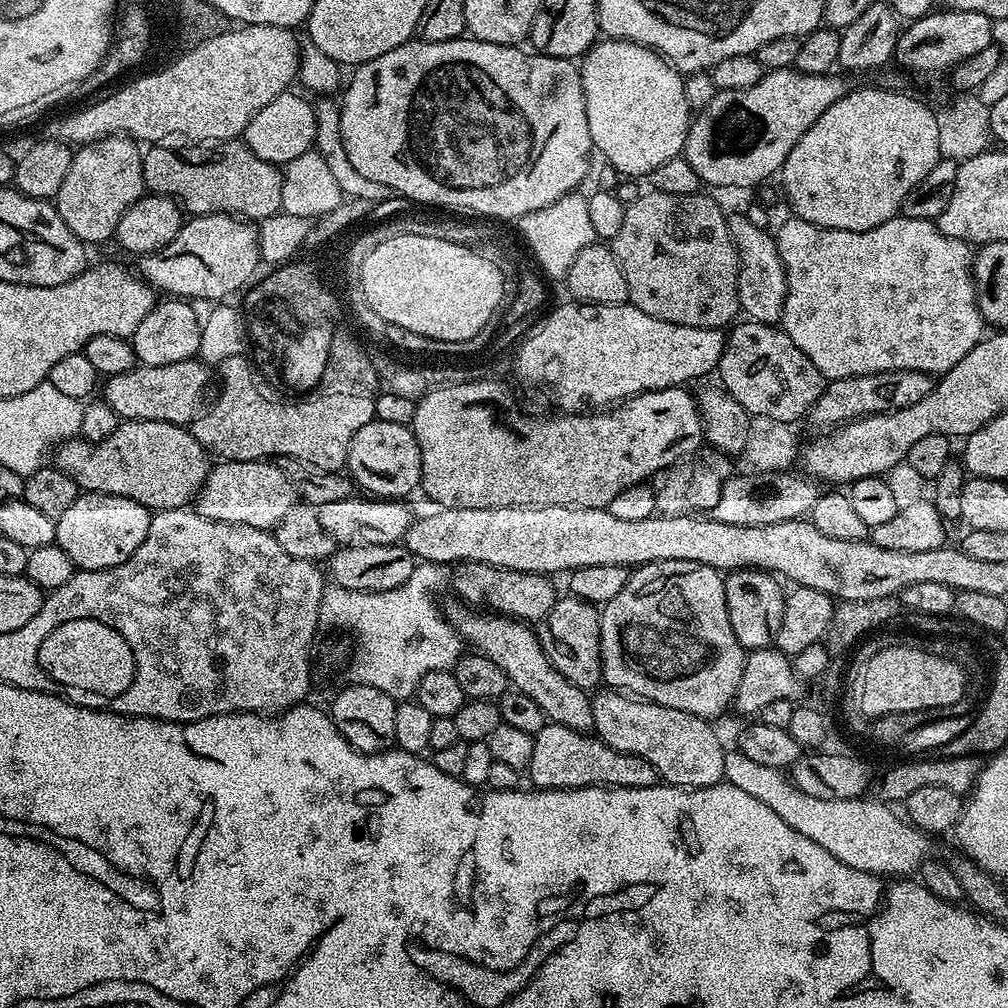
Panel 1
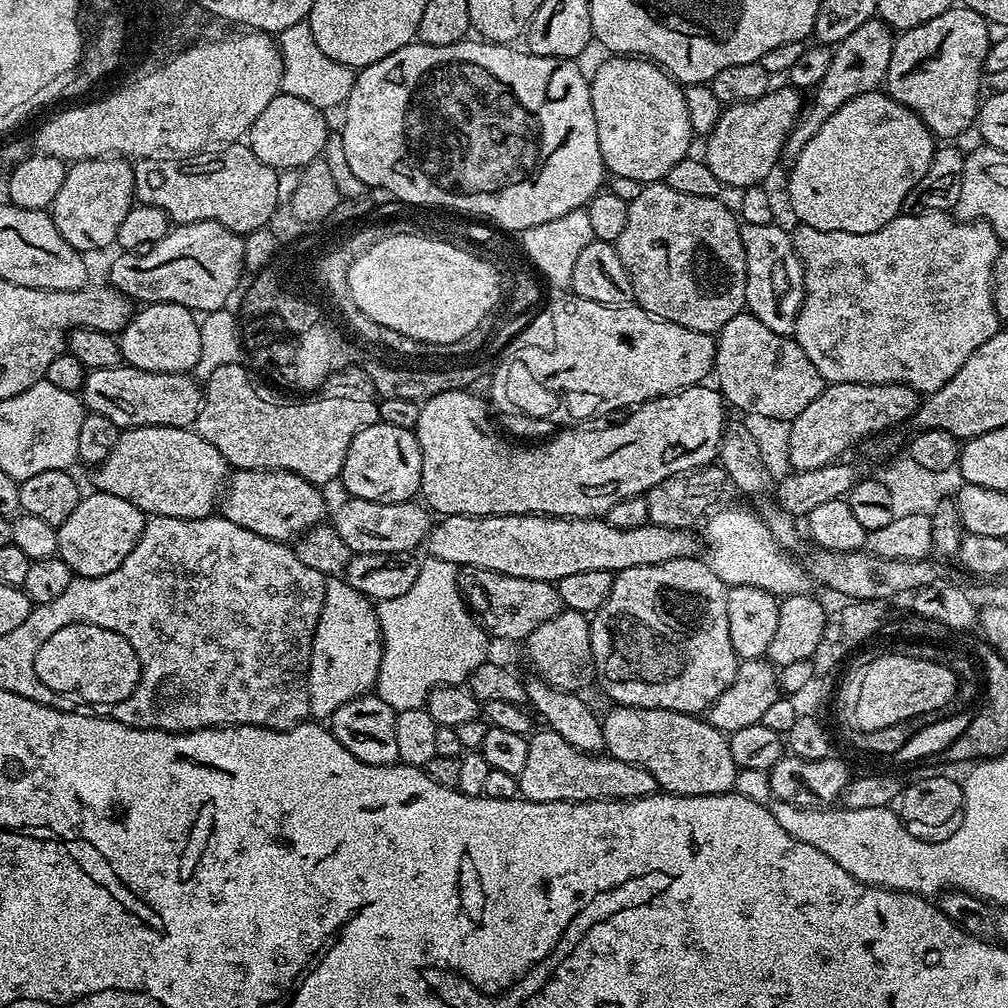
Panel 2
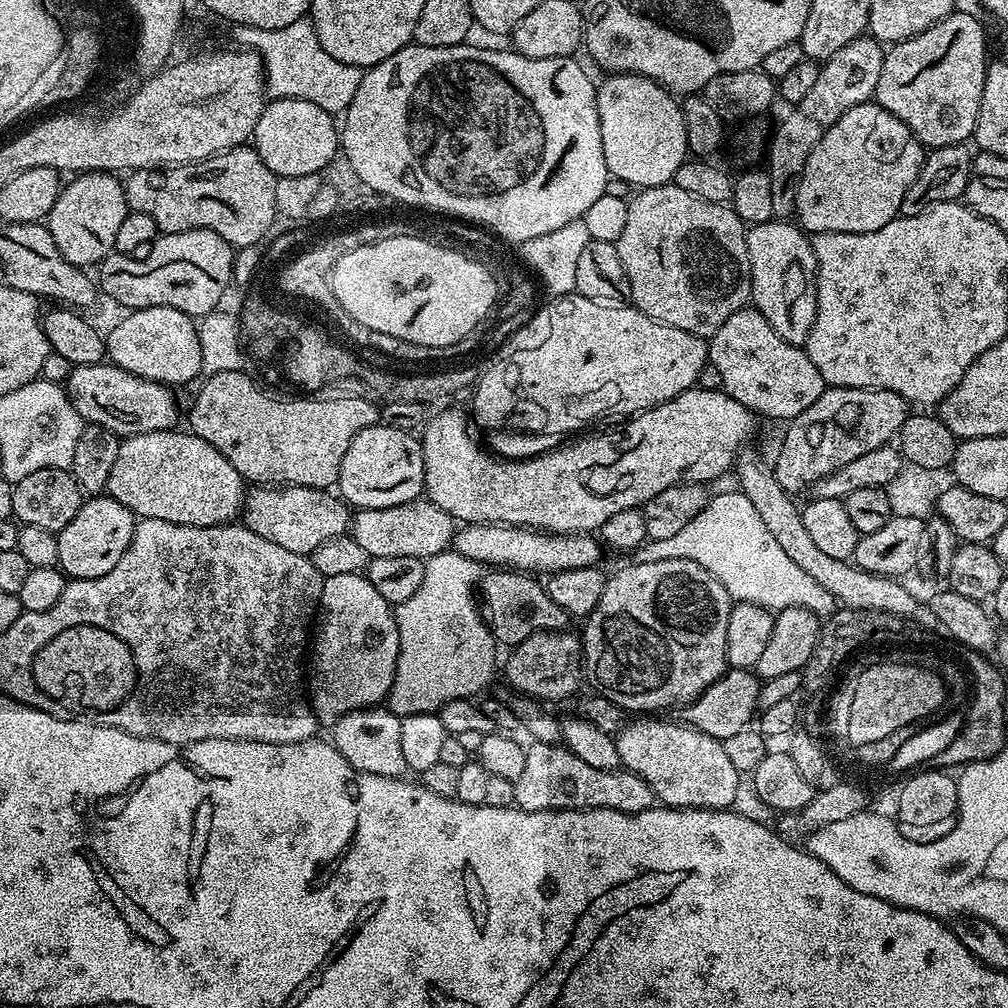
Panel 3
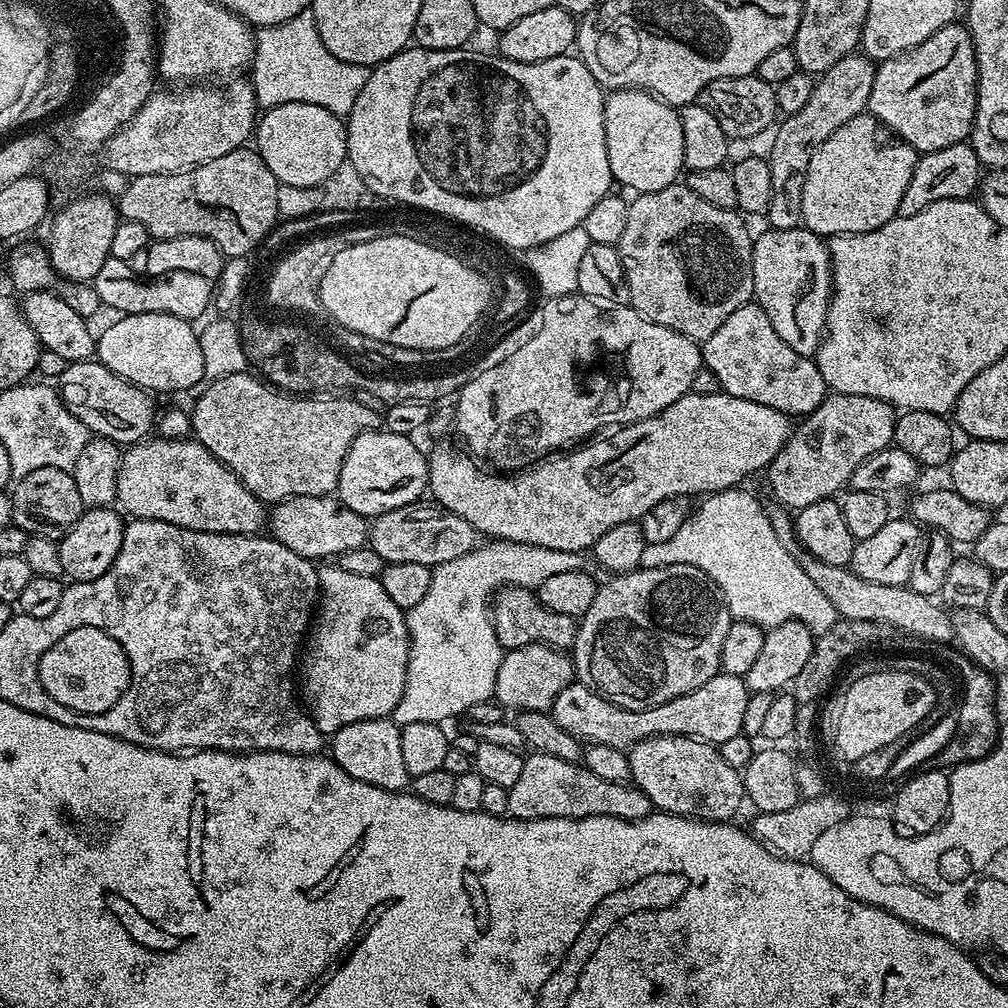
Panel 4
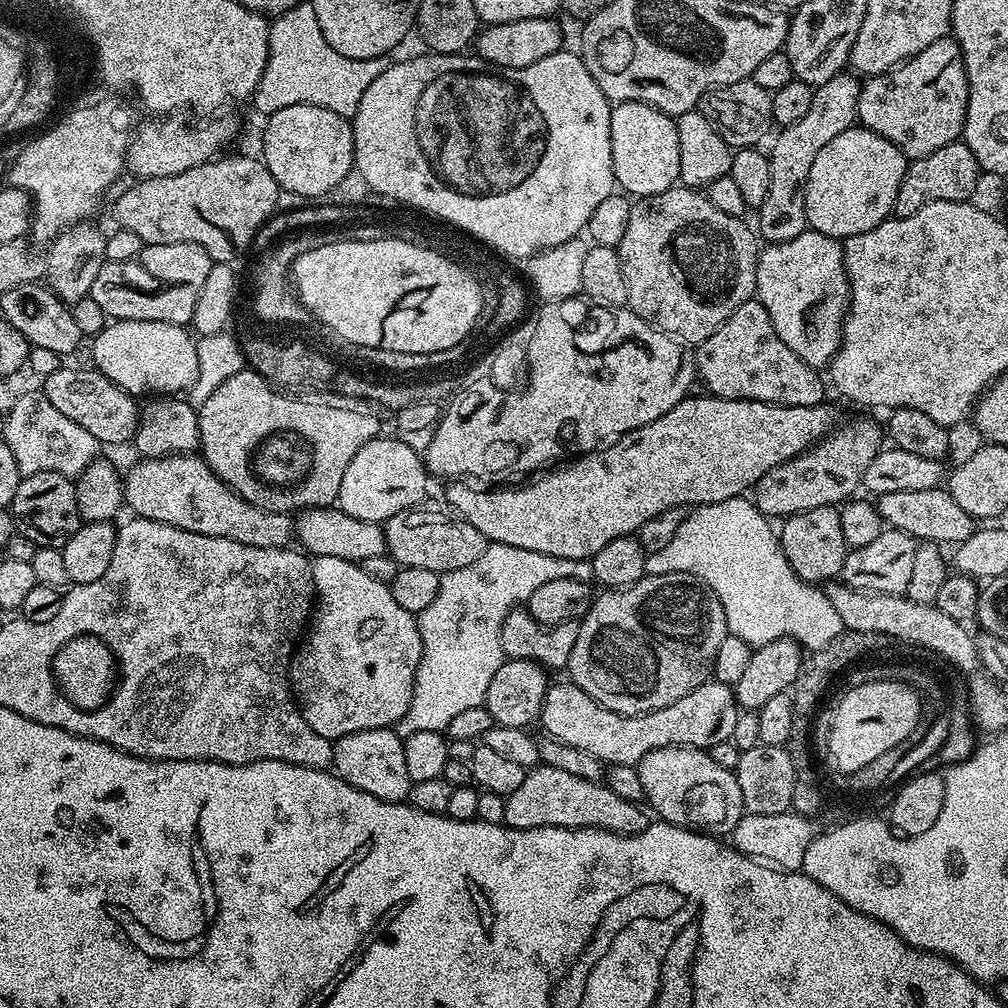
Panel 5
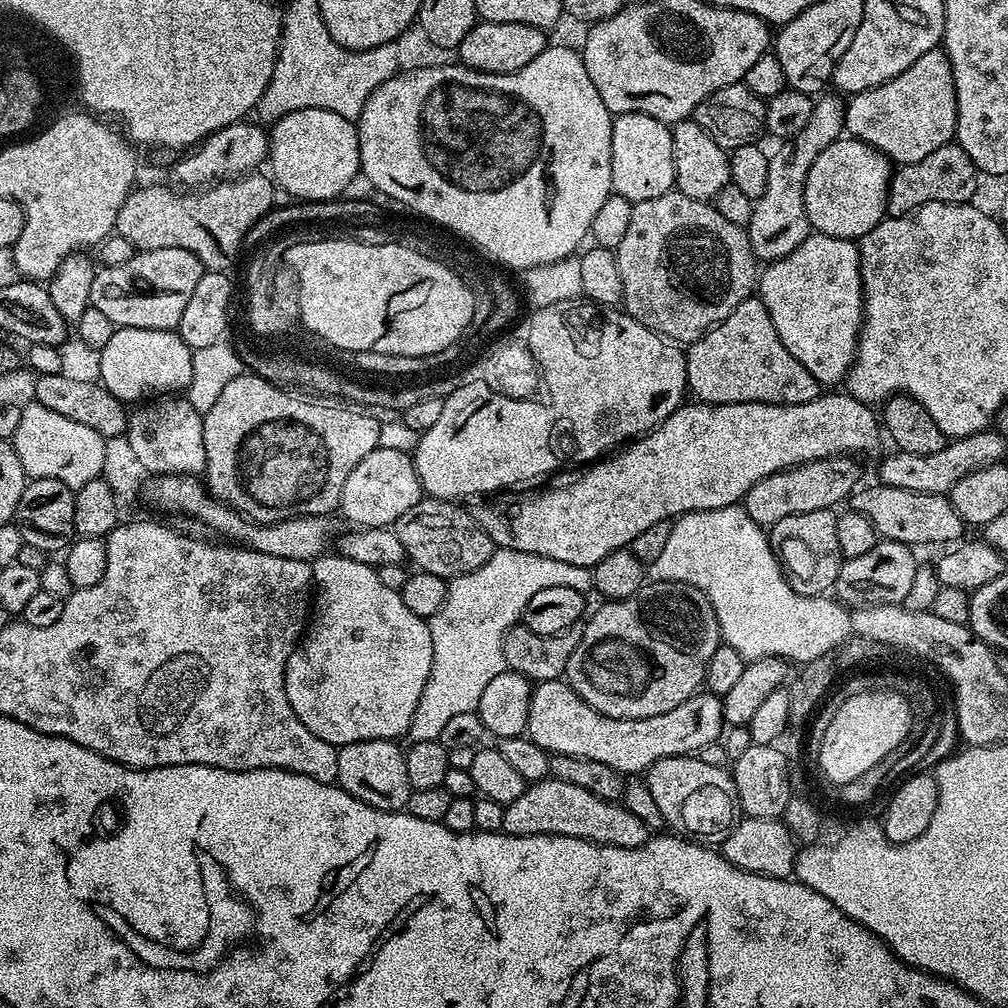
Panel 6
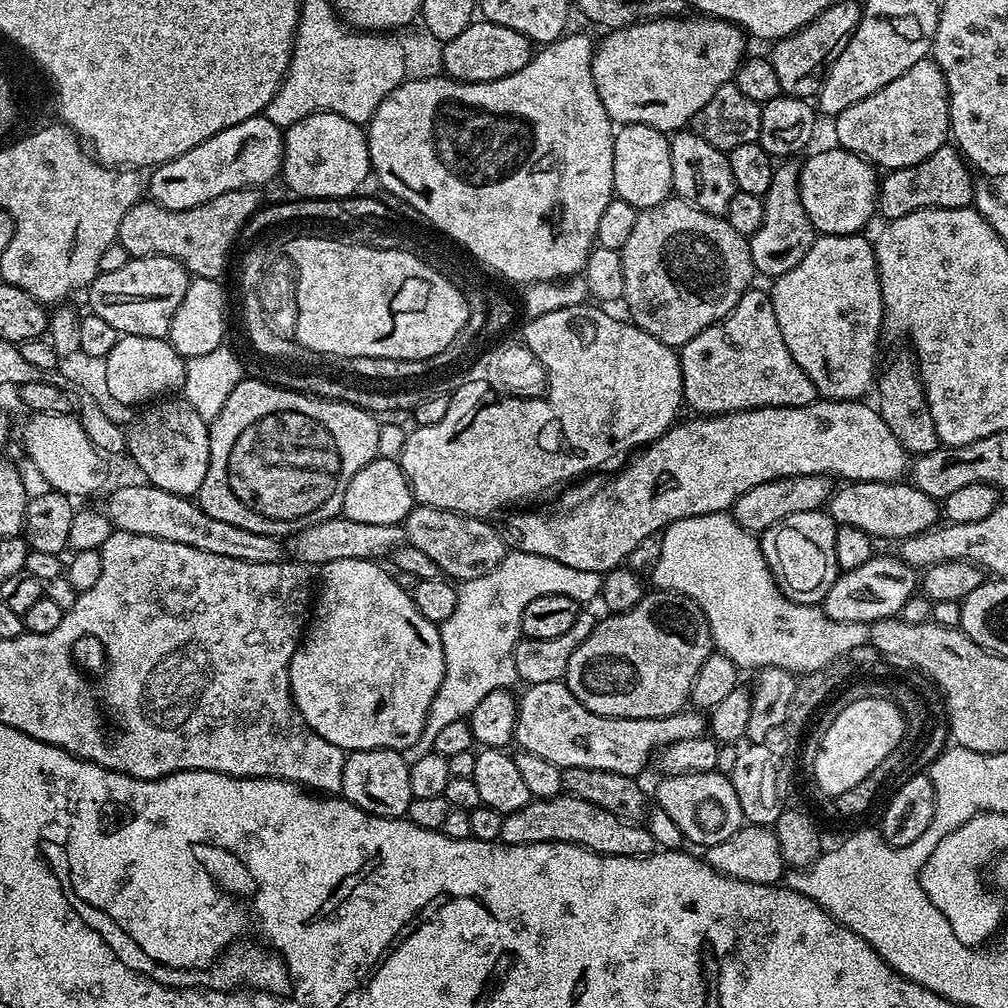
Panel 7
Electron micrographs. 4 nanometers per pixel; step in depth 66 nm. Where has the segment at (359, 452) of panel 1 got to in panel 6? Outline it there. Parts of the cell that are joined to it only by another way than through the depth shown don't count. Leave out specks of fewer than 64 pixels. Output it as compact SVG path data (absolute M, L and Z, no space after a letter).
M379 447L370 454L366 454L366 458L362 458L362 462L358 462L358 466L354 466L354 470L350 470L350 478L346 478L346 486L342 486L339 511L344 512L343 519L345 521L348 519L352 526L386 528L395 525L396 520L402 518L402 514L406 514L406 510L410 510L420 499L422 499L422 489L416 473L415 459L402 450Z

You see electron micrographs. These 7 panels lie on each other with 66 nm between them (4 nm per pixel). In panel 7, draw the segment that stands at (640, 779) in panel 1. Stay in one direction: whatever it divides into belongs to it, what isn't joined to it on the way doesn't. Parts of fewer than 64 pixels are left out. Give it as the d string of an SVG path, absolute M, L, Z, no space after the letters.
M559 794L548 799L531 799L522 810L504 817L499 836L501 844L533 844L534 842L566 842L577 844L604 856L651 856L654 843L643 823L623 820L610 810L602 810L577 796Z

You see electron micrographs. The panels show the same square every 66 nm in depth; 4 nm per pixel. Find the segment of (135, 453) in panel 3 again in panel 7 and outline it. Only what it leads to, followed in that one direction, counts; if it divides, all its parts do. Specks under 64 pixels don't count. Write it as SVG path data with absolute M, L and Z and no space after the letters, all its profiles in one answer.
M343 514L332 520L309 523L300 530L293 531L292 535L287 537L286 548L293 561L305 566L323 566L342 558L379 561L380 556L387 557L393 548L401 547L406 540L403 527L399 524L370 526L366 522L347 520Z

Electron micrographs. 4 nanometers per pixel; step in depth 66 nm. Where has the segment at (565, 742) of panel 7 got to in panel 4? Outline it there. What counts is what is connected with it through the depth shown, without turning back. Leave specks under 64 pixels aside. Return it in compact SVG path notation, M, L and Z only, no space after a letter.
M721 670L714 678L710 678L710 682L702 682L702 686L698 686L698 690L690 690L690 694L670 698L670 702L662 702L653 708L630 710L602 698L585 684L573 682L566 686L566 690L562 690L562 694L558 694L558 698L552 700L550 715L554 718L554 722L558 722L558 726L562 726L562 730L566 730L581 742L591 742L623 750L633 748L638 741L650 736L689 736L695 740L718 746L730 738L741 735L742 718L746 714L746 702L749 695L748 685L741 677L726 674Z

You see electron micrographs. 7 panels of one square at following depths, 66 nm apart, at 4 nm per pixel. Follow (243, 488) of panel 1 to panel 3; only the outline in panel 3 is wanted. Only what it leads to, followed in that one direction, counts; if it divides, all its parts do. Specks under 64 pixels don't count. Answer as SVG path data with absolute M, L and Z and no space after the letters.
M256 486L245 495L242 523L245 528L262 534L269 542L278 542L294 554L308 556L330 538L345 535L350 528L350 508L339 495L322 488L302 486Z

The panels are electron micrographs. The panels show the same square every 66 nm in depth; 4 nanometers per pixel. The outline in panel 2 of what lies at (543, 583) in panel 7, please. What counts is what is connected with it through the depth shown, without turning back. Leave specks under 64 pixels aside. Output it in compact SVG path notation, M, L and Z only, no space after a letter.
M428 558L421 563L418 578L414 578L414 586L410 586L406 594L379 601L375 605L376 617L380 620L380 633L384 639L375 691L382 698L382 702L386 702L386 706L390 706L397 713L425 707L433 688L463 685L472 672L489 659L489 633L477 623L468 605L464 603L458 586L459 577L456 565Z

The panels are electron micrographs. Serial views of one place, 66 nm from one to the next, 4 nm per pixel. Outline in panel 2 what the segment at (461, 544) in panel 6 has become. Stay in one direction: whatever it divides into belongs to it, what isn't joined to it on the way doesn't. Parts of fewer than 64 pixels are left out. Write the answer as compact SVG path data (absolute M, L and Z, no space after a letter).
M357 496L344 498L344 501L336 508L336 513L330 516L330 523L335 528L338 538L346 542L346 546L352 553L365 552L366 554L394 554L395 552L417 551L416 547L423 545L428 539L434 525L434 516L423 503L415 499L403 500L402 502L370 502Z

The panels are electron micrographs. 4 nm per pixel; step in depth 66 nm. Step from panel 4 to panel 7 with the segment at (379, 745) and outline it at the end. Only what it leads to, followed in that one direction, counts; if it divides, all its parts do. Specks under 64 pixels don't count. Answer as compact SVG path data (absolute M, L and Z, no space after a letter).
M393 748L347 753L344 757L340 787L343 799L349 800L363 812L375 816L403 817L412 801L409 761L404 758L406 758L404 752L395 752Z

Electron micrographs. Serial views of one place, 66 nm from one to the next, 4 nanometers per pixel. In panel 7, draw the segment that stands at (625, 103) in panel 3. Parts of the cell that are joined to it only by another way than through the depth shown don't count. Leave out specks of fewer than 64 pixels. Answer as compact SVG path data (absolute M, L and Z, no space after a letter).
M626 124L615 129L613 193L634 209L658 206L673 195L669 137L654 126Z

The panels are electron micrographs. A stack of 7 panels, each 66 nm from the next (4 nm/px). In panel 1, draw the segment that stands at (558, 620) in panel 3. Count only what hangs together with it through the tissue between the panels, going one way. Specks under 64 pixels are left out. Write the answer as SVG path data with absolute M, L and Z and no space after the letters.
M462 561L450 572L451 591L456 591L461 596L457 597L465 605L521 622L540 622L550 614L558 599L556 588L551 582L547 575L499 568L480 561Z

